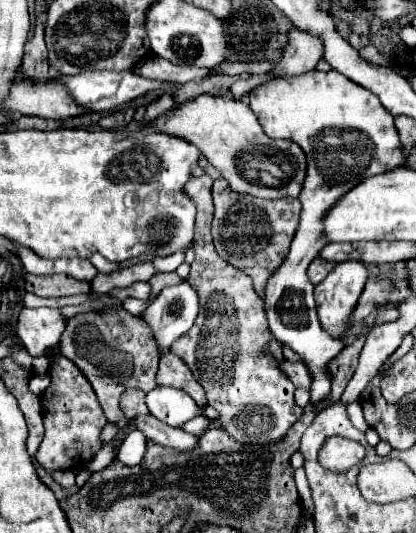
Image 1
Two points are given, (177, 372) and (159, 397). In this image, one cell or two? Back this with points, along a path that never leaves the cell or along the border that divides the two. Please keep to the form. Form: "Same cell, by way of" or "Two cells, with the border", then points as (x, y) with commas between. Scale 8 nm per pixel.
Two cells, with the border (158, 386), (171, 386), (174, 388), (184, 389), (185, 393), (188, 393), (199, 405), (206, 406)

